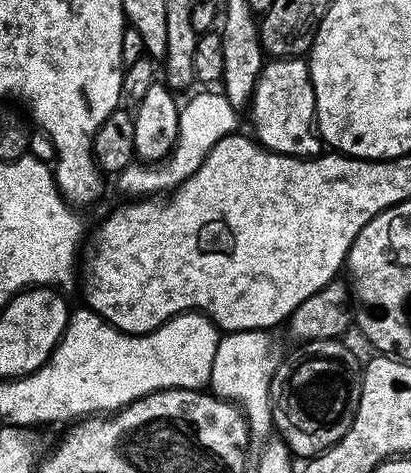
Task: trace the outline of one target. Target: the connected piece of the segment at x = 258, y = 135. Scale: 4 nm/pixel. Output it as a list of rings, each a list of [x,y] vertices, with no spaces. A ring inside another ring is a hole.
[[[302,57],[270,59],[263,64],[260,79],[248,106],[250,121],[254,124],[253,140],[272,153],[283,153],[286,157],[313,159],[323,152],[324,142],[316,128],[316,91],[312,87],[310,66]]]

